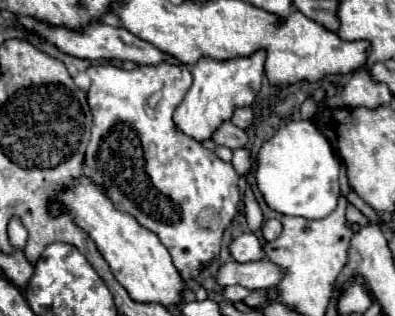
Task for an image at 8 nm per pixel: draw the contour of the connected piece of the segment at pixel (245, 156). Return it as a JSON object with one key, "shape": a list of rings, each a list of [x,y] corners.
{"shape":[[[235,149],[231,163],[233,163],[235,171],[237,171],[241,177],[245,177],[245,175],[251,171],[251,165],[253,165],[251,151],[249,151],[249,149]]]}

